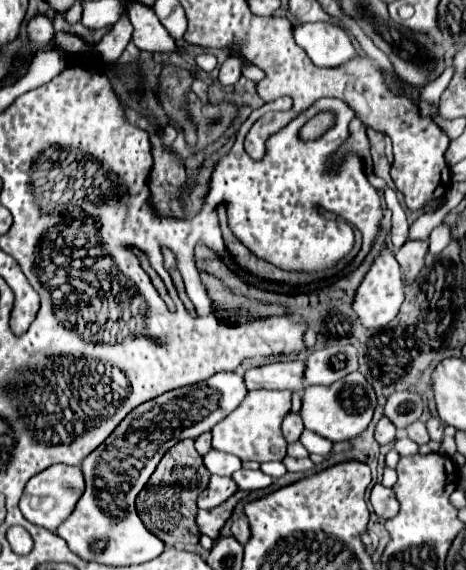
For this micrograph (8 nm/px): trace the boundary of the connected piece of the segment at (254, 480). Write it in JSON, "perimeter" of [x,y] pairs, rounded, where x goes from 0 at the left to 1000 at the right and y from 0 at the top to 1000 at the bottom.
{"perimeter":[[[515,823],[498,833],[498,840],[506,844],[506,851],[519,861],[541,861],[541,858],[567,858],[584,847],[579,833],[567,833],[562,826],[532,826],[532,823]]]}

